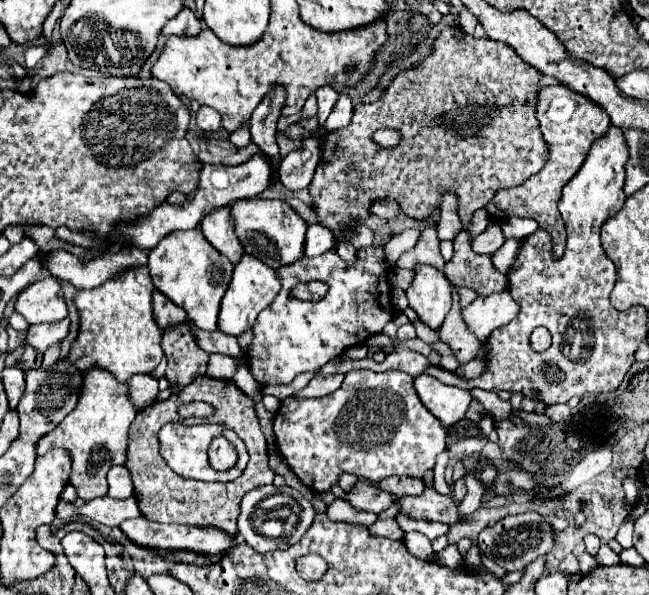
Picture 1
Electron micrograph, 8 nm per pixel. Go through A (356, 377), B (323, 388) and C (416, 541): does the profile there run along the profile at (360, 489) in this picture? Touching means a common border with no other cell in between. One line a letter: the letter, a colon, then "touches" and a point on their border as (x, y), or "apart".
A: touches (368, 481)
B: apart
C: apart

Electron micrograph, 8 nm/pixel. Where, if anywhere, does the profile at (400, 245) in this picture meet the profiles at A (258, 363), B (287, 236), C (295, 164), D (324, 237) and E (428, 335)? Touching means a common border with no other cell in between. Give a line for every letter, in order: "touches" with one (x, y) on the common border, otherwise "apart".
A: touches (386, 257)
B: apart
C: apart
D: apart
E: apart

